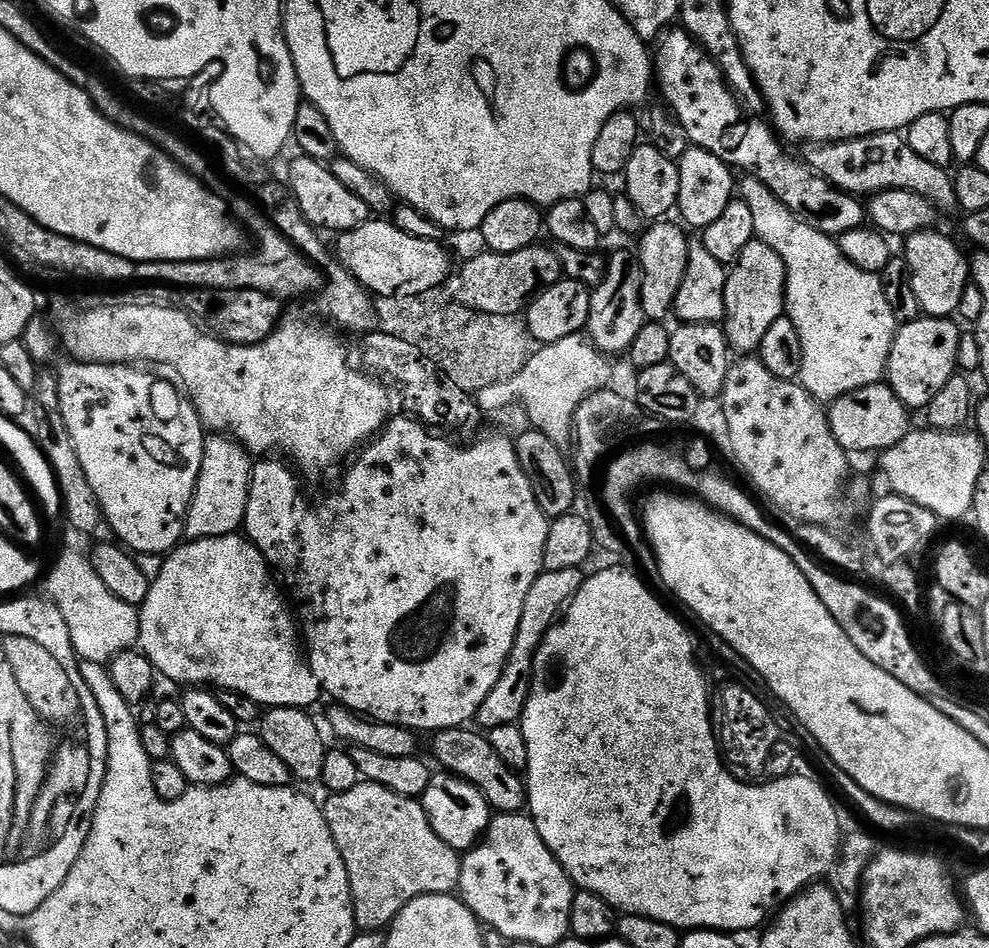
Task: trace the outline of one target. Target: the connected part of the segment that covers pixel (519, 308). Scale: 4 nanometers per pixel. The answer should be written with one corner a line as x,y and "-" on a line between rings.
533,246
514,254
498,254
487,250
481,256
472,256
464,265
455,269
446,285
451,299
475,312
516,316
527,309
530,301
551,284
562,278
560,260
551,247

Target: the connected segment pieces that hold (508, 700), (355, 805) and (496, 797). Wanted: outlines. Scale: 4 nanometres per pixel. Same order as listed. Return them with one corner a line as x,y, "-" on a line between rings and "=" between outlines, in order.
580,568
543,571
534,582
534,586
530,586
530,594
526,594
526,602
522,606
522,618
518,622
518,634
514,638
514,646
510,650
506,666
502,670
498,682
494,682
494,690
490,690
490,694
486,694
486,702
482,702
482,706
476,712
475,719
480,720
481,729
510,726
519,721
528,701
528,693
532,691
534,683
536,652
540,649
544,635
561,615
562,609
584,585
586,576
585,573
582,573
=
367,782
354,786
354,790
338,792
327,798
329,800
322,804
324,817
338,846
338,854
342,854
342,862
346,862
357,929
366,932
387,929
392,919
410,902
414,902
414,898
447,896
459,889
461,853
438,838
419,799
394,794
386,790
386,786
=
468,726
447,728
431,737
436,760
444,767
441,769
476,787
482,798
486,798
493,813
523,813
528,802
528,790
521,773
515,772
510,766
506,766
506,762
502,762
502,758
498,758
494,746
490,746
487,735
479,731
471,732
470,729

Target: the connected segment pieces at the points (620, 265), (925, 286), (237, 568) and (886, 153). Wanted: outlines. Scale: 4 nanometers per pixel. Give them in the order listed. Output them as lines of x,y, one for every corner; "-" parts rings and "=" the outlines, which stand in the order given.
635,251
616,252
606,260
604,276
591,289
590,314
586,329
587,339
605,356
623,357
638,330
646,323
640,305
640,262
=
937,230
915,232
904,241
902,259
908,263
910,270
910,286
914,286
914,298
918,298
921,313
928,318
952,318
957,315
959,302
962,300
963,290
970,283
970,260
960,253
960,248
948,236
943,236
=
233,534
184,542
165,560
168,561
161,566
160,573
151,577
144,603
138,608
139,651
163,679
165,676
176,684
188,684
184,686
211,686
216,690
237,692
265,709
308,710
311,704
319,702
322,689
302,651
297,621
264,555
251,540
=
880,132
876,136
863,136
857,140
822,144
813,147
811,151
806,160
812,169
835,188
857,198
868,198
893,188
924,196
940,214
956,208
953,177
945,169
934,166
934,162
918,158
918,154
910,150
907,139
900,132

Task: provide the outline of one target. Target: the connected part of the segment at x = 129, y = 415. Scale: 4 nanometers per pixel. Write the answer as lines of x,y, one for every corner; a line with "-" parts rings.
67,363
58,369
58,402
62,406
62,418
66,422
66,430
70,430
70,442
74,442
74,451
78,453
78,458
82,461
82,470
86,470
86,479
90,482
94,494
98,494
98,502
102,506
104,517
108,519
110,526
116,532
116,540
136,554
141,554
140,552
171,553
181,543
184,536
184,518
188,514
188,507
192,501
202,466
206,429
203,422
200,421
195,406
171,379
169,379
170,381
159,380
158,377
143,372
143,370
148,371
143,367
131,364

